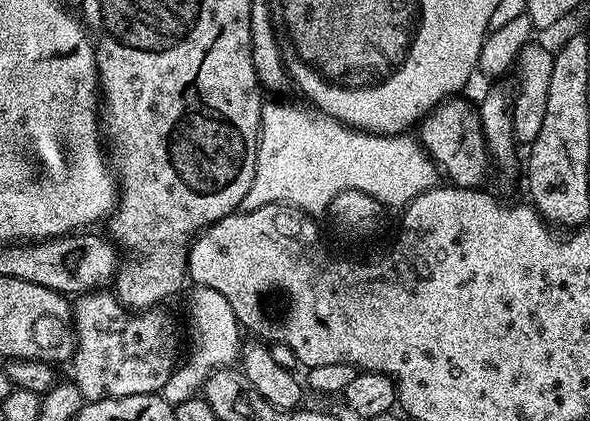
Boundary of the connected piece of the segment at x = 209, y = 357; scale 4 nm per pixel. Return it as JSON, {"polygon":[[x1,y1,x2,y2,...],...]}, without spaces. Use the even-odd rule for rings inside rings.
{"polygon":[[195,286,193,290,190,295,190,339,194,342,194,348,187,359,185,356,180,369,175,370,174,378,169,379,164,388,166,399,175,405,180,403,183,397,197,396,205,388,212,372,237,364,244,347,243,332,227,299,221,293,216,293,216,289]]}

